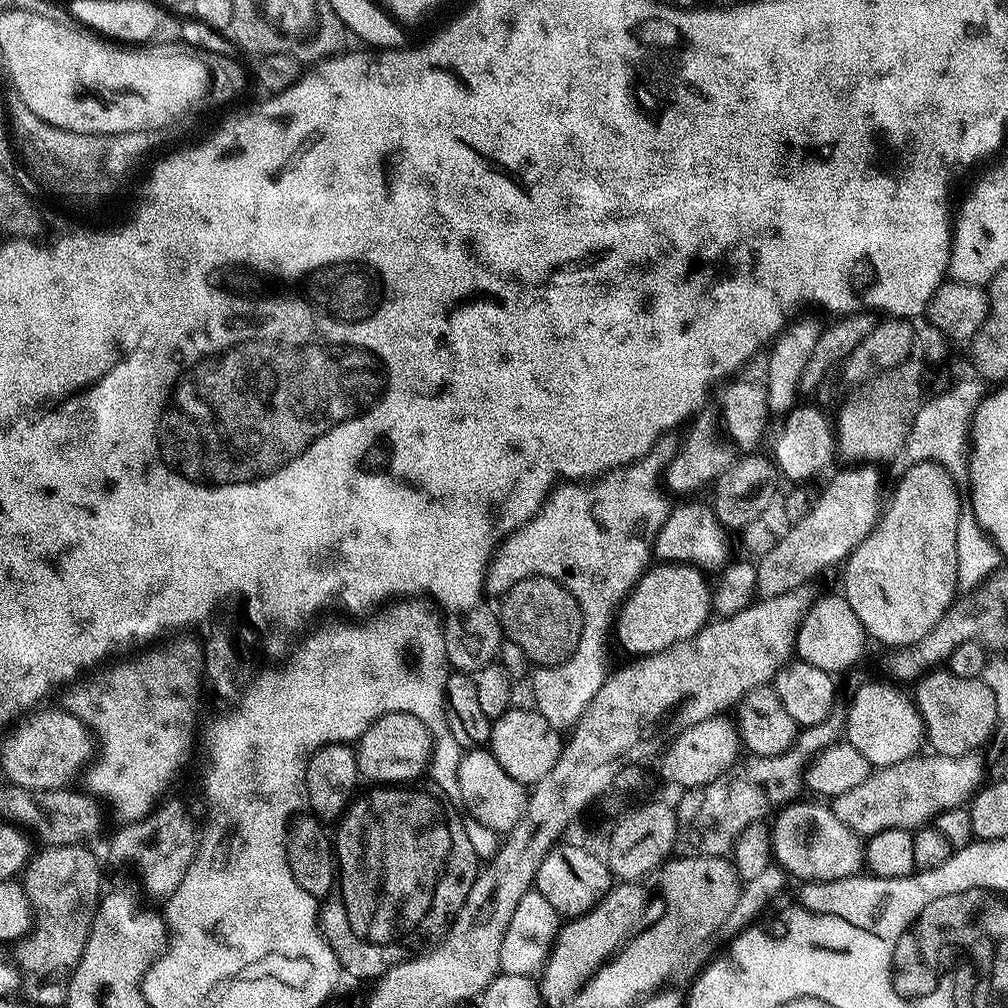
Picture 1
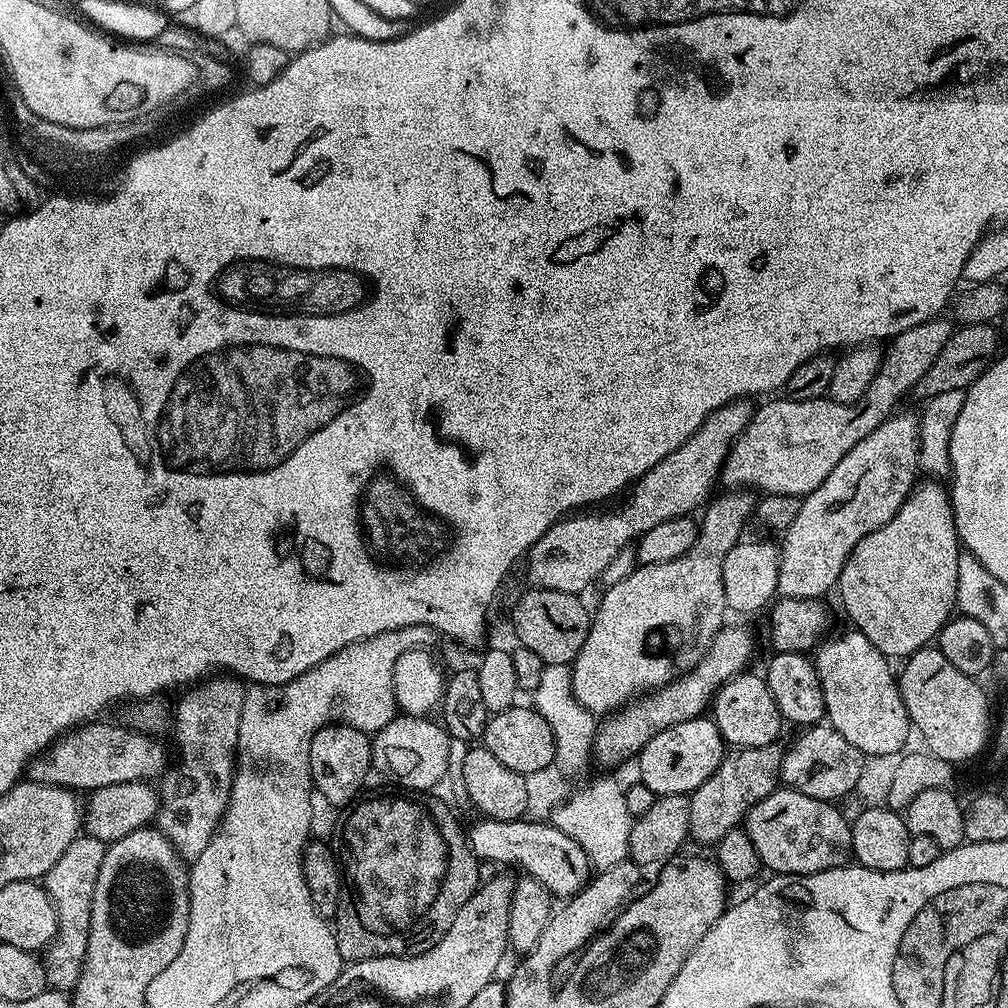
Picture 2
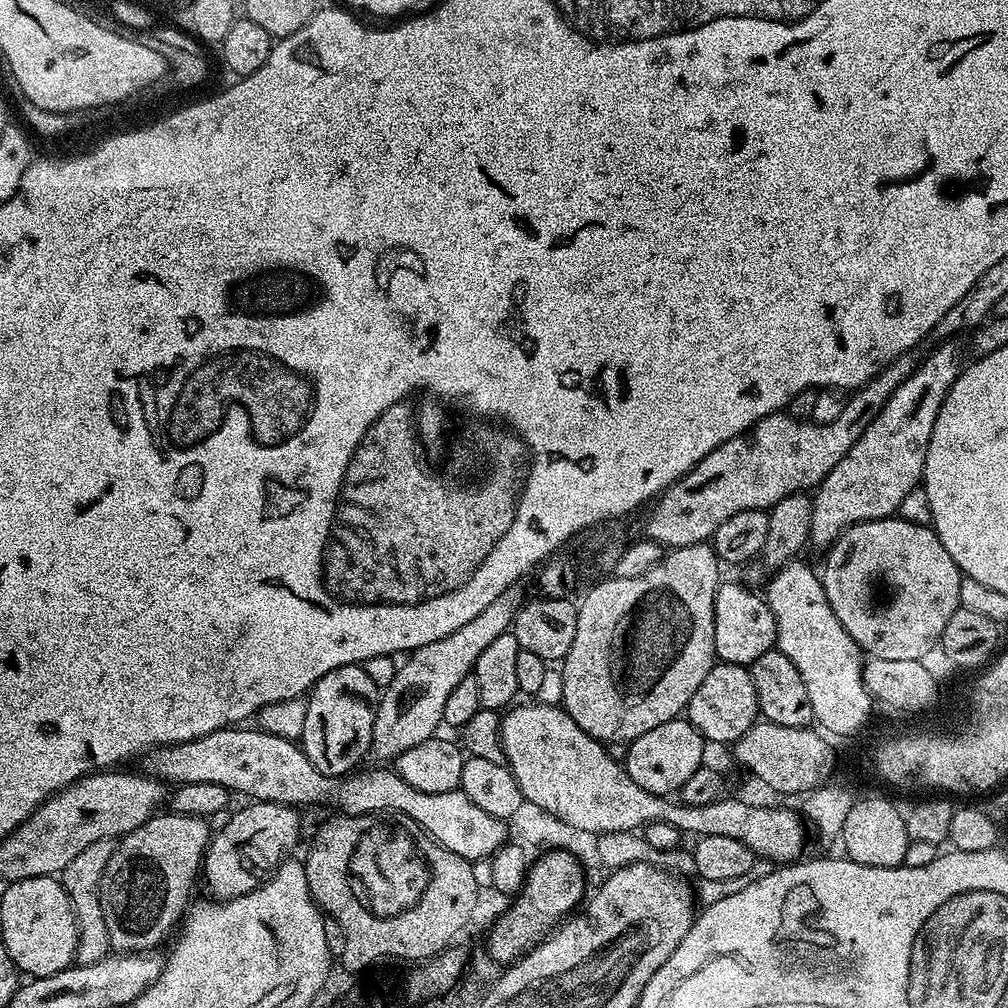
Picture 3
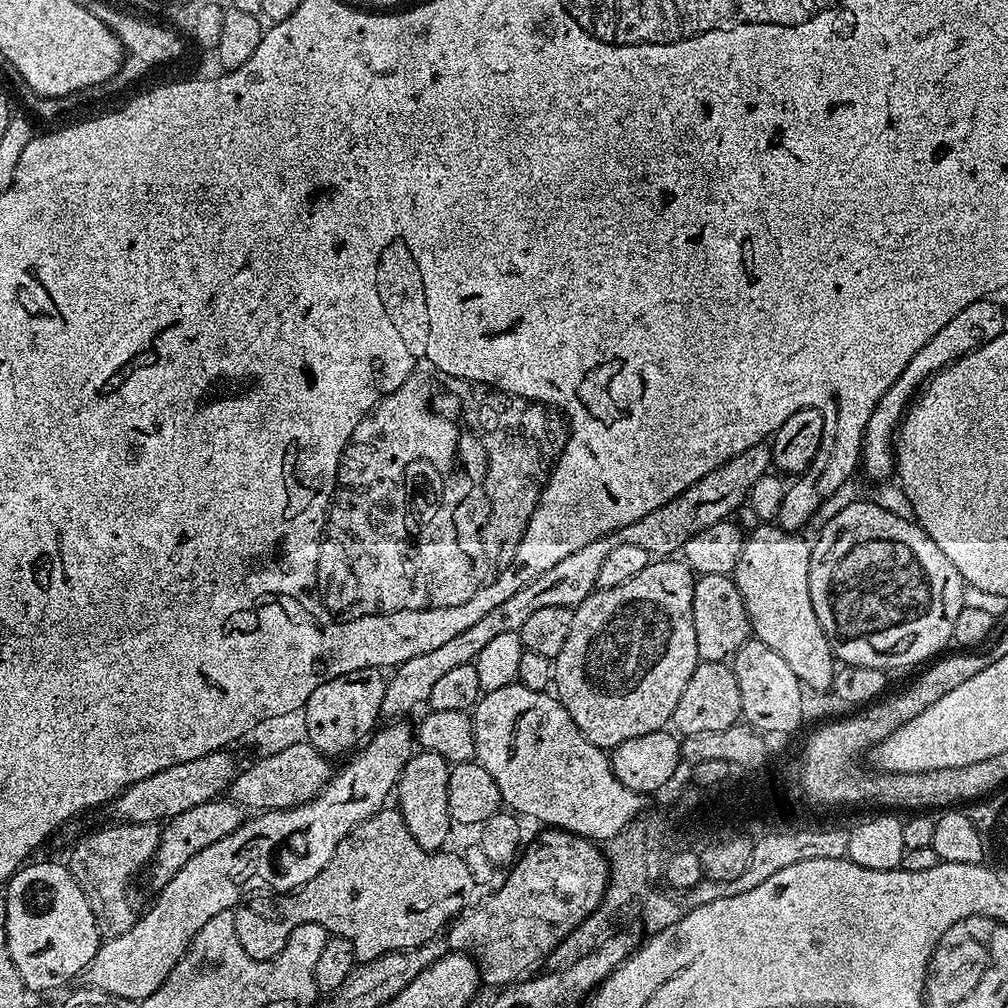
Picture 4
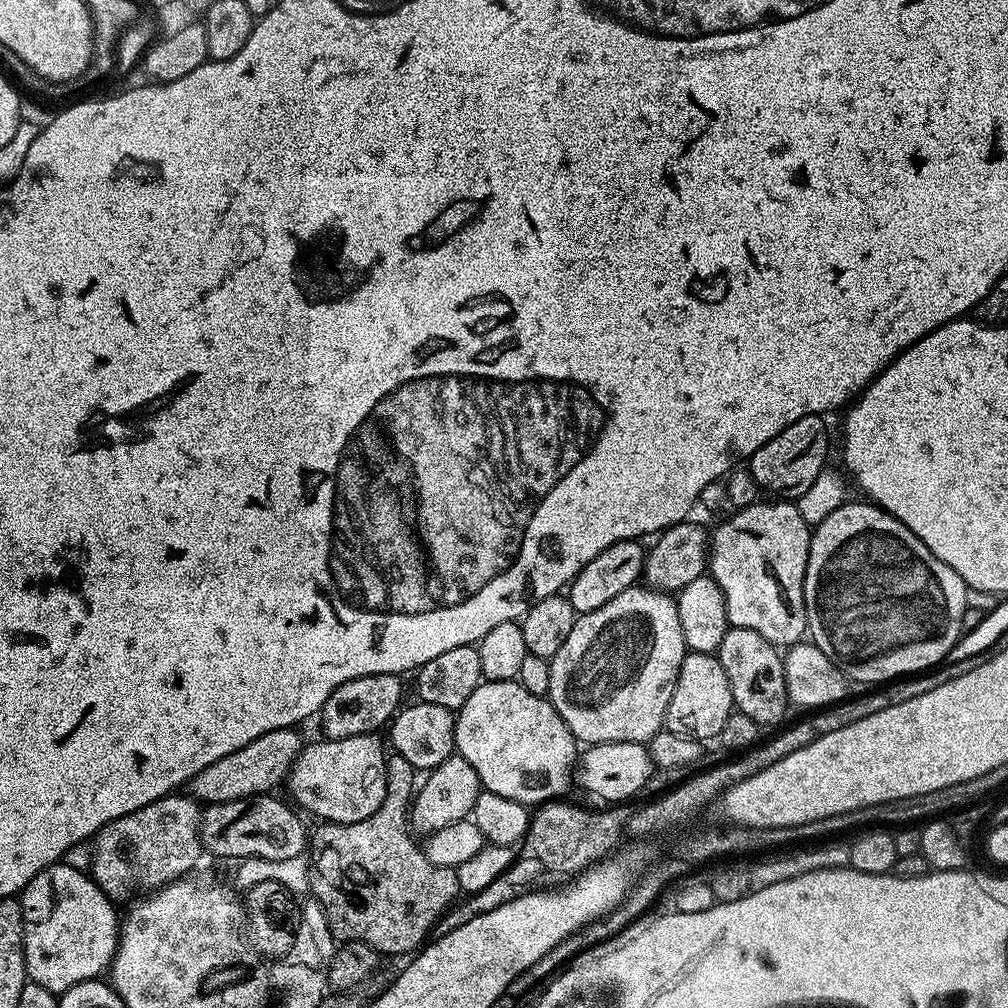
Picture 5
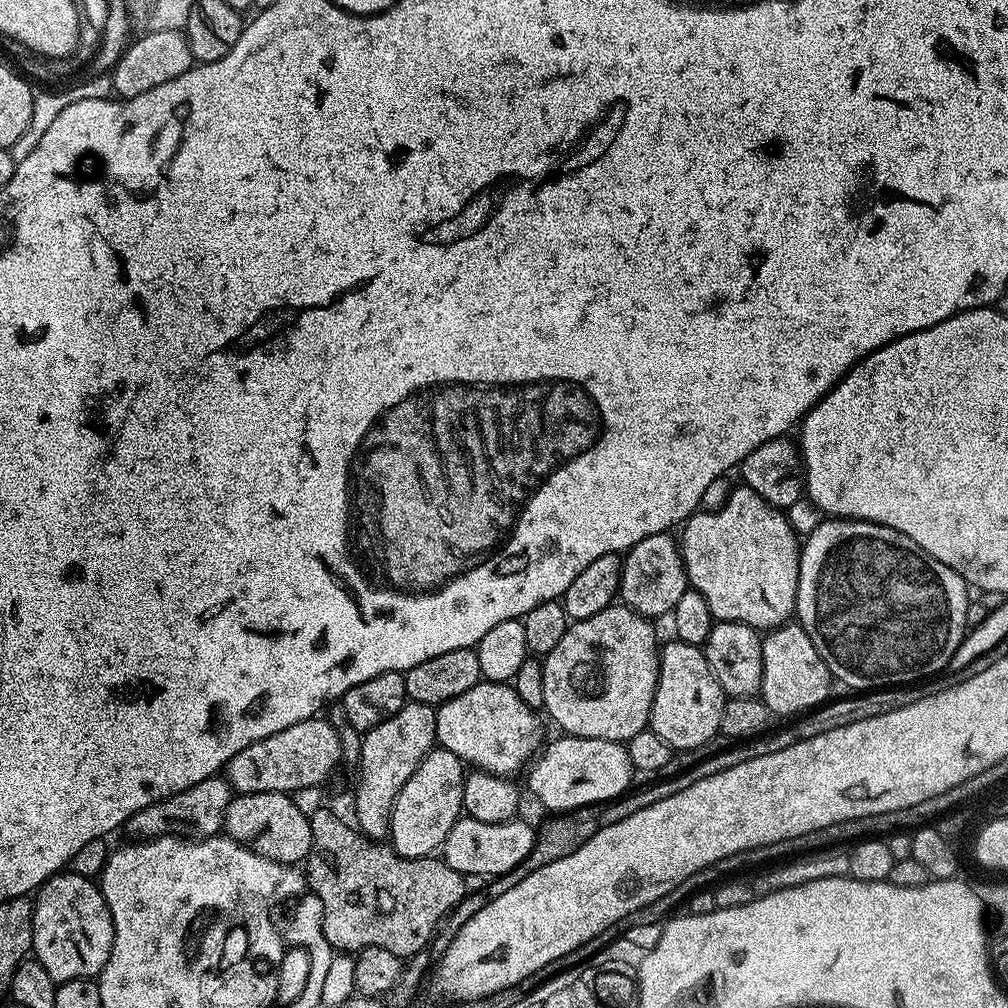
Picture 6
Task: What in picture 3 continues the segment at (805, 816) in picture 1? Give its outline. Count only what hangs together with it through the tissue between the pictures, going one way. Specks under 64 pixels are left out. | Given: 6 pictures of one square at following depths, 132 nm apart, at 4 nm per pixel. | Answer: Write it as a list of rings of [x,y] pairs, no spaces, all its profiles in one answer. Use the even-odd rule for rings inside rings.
[[[524,702],[521,708],[512,706],[503,713],[500,721],[500,745],[504,751],[504,758],[508,765],[508,769],[514,774],[514,778],[518,782],[518,786],[522,790],[522,794],[526,800],[534,802],[534,806],[542,806],[542,810],[546,810],[557,820],[566,822],[570,826],[574,826],[583,832],[595,832],[597,834],[605,834],[610,832],[633,832],[643,829],[645,824],[650,822],[670,822],[670,826],[674,826],[682,834],[693,832],[693,837],[713,836],[714,834],[726,834],[726,838],[738,838],[738,842],[746,845],[751,852],[755,852],[757,857],[773,862],[796,862],[805,855],[804,852],[804,828],[806,832],[806,824],[802,819],[799,811],[791,812],[788,808],[763,808],[760,804],[747,804],[744,800],[726,800],[719,798],[708,805],[688,805],[677,802],[675,799],[667,796],[659,796],[658,794],[650,794],[646,790],[642,790],[642,786],[638,786],[638,782],[634,782],[634,778],[630,778],[630,774],[624,769],[623,763],[619,759],[615,760],[609,749],[605,747],[599,740],[595,740],[590,734],[586,734],[586,730],[582,730],[582,726],[578,726],[578,722],[574,722],[574,718],[570,718],[570,714],[564,711],[563,707],[556,704],[541,704],[539,702]]]

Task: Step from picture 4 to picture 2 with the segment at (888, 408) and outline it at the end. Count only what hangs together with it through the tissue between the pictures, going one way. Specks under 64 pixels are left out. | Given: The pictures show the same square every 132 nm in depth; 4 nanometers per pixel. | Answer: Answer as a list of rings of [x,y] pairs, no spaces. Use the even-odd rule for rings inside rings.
[[[908,412],[905,416],[893,414],[882,421],[866,438],[858,442],[830,470],[826,482],[818,486],[809,496],[800,500],[798,514],[794,514],[794,522],[782,533],[779,541],[780,561],[778,562],[778,580],[776,591],[781,597],[790,600],[815,600],[823,597],[823,592],[828,592],[837,587],[842,570],[858,542],[874,530],[886,526],[894,514],[903,506],[904,499],[912,492],[918,477],[918,457],[920,455],[920,421],[917,413]]]

